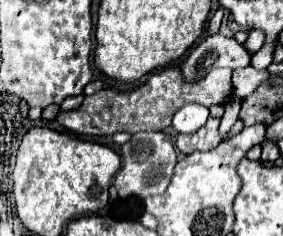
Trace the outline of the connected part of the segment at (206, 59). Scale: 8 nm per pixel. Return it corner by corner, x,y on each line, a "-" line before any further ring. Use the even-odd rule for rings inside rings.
219,33
205,37
197,43
189,57
181,63
181,75
185,83
195,83
203,79
215,67
247,67
251,63
249,53
231,37
223,37

